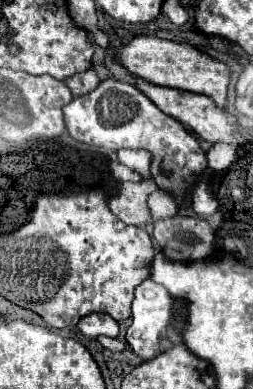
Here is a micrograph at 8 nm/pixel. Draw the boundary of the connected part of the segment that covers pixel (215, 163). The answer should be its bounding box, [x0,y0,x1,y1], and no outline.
[208,143,234,171]

